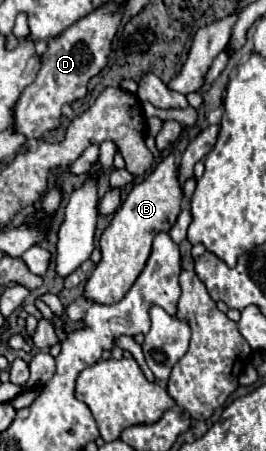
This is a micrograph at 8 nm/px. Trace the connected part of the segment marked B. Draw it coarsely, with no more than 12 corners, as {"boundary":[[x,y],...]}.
{"boundary":[[168,154],[100,236],[84,300],[116,304],[182,208]]}

